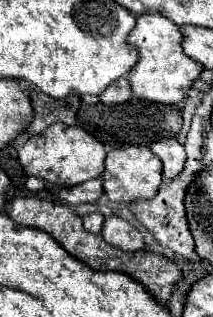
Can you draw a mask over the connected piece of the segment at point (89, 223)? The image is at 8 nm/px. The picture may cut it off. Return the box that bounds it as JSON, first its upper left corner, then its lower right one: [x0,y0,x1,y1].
[83,212,103,234]

